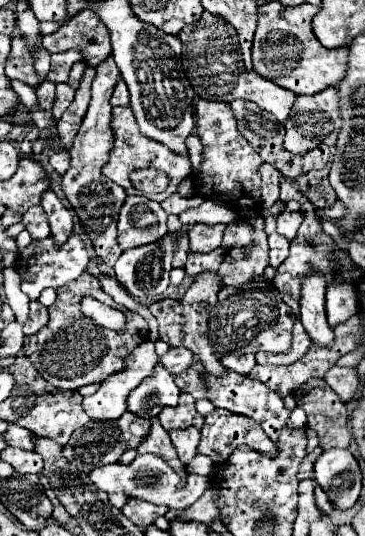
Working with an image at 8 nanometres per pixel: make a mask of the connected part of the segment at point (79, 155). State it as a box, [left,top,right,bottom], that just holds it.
[63,55,127,267]

